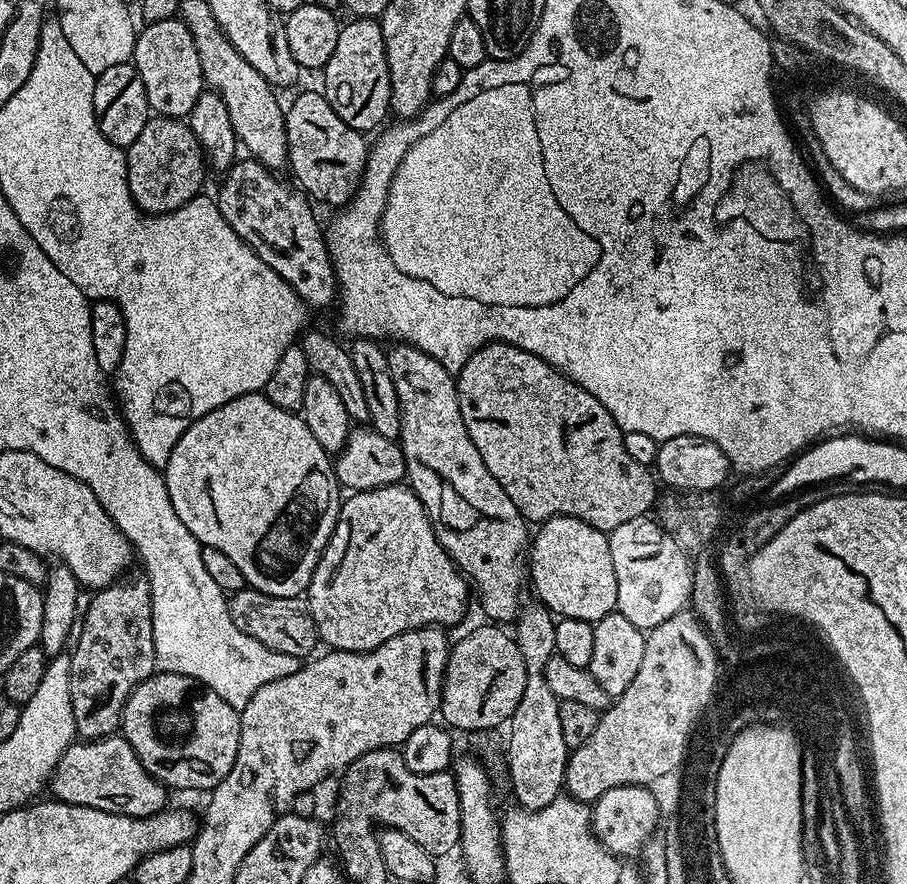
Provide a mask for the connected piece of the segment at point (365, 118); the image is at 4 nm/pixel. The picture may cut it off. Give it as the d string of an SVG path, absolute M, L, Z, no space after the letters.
M352 18L349 19L349 21L349 24L345 23L343 27L341 27L340 33L338 34L338 46L334 46L334 54L330 54L328 63L325 64L322 69L322 75L324 75L324 88L322 87L322 95L330 102L330 106L334 110L334 114L338 114L338 118L342 118L342 122L346 122L346 126L350 126L354 130L368 134L371 133L371 128L377 127L376 129L379 129L381 125L385 123L383 120L386 118L389 119L390 116L390 109L388 106L388 103L390 102L390 70L388 69L388 63L386 62L386 46L384 45L380 25L375 19Z

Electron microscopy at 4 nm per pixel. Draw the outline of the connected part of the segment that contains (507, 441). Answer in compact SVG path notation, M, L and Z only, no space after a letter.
M499 342L485 344L469 358L466 366L462 366L462 370L456 376L456 393L460 399L462 422L466 422L466 430L470 434L470 438L474 438L474 446L478 446L478 454L482 454L482 462L486 462L486 470L490 470L490 474L494 474L494 478L498 478L502 490L506 490L506 494L510 494L510 502L514 502L514 506L518 506L518 510L524 515L525 520L543 522L555 516L573 516L607 534L613 532L618 526L622 526L622 522L647 517L653 511L658 499L657 481L647 467L634 462L634 458L630 458L630 454L626 454L625 432L614 422L610 410L606 410L606 406L602 406L602 402L598 402L598 398L594 398L594 394L582 390L582 386L574 383L569 376L559 372L557 368L550 366L532 352L522 350L513 344Z

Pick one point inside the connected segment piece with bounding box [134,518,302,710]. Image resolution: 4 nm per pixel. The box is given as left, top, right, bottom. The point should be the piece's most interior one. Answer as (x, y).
(194, 635)

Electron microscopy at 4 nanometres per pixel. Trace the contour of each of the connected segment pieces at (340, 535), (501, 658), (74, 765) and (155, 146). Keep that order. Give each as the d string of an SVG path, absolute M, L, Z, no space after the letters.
M396 483L353 491L348 497L340 505L336 525L326 542L324 553L320 555L306 593L317 637L323 643L325 640L329 649L338 652L369 652L382 646L382 642L415 628L461 623L465 619L462 606L448 606L448 594L434 594L434 602L440 602L440 606L422 606L422 594L416 590L416 576L420 580L428 580L431 576L440 575L444 575L448 583L447 591L453 596L470 588L462 588L462 582L466 579L464 573L438 542L432 523L424 515L422 502L411 488Z
M484 622L481 628L468 632L460 641L451 645L448 654L448 668L444 672L444 689L440 695L439 715L444 716L443 723L449 729L461 728L464 734L486 730L499 729L512 719L518 702L522 702L522 690L526 690L526 674L528 667L522 662L522 650L518 650L515 639L503 632L503 627L492 622Z
M123 734L73 742L52 772L50 792L67 804L90 806L119 816L153 816L169 807L169 789L149 774Z
M153 115L142 126L142 134L126 150L128 185L136 207L145 214L178 210L201 195L204 184L204 149L183 119Z

